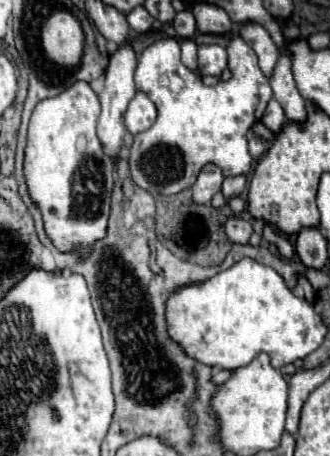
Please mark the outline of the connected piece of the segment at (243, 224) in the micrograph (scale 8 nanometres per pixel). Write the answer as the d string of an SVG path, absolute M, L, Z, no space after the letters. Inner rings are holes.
M229 218L225 222L225 234L233 244L247 244L249 236L253 234L253 228L243 218Z

